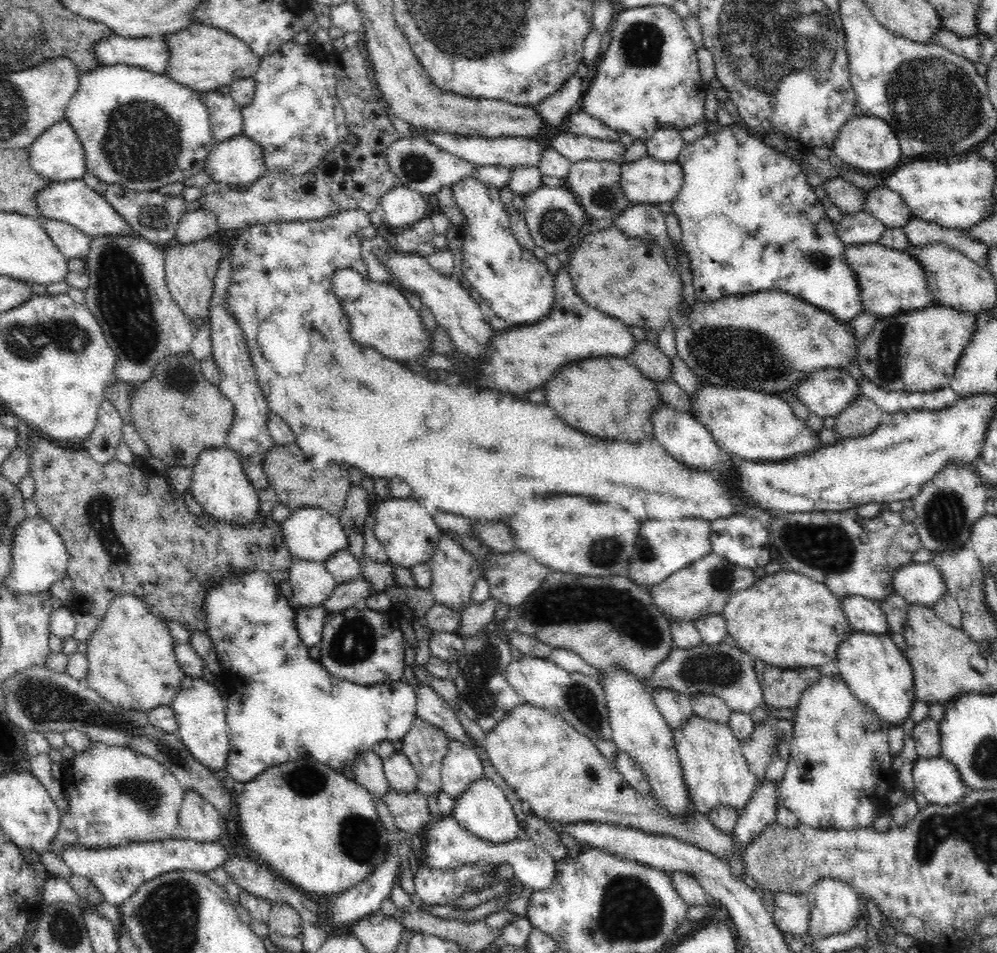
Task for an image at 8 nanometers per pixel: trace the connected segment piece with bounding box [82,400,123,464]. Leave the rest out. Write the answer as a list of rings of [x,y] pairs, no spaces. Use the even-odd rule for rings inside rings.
[[[109,400],[100,404],[98,426],[82,440],[96,462],[104,464],[115,459],[115,450],[122,440],[122,423],[116,407]]]

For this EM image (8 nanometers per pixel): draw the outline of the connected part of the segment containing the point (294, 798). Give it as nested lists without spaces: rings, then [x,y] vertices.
[[[302,758],[267,768],[263,773],[258,774],[256,778],[250,780],[250,782],[244,783],[244,791],[238,795],[238,799],[234,802],[234,807],[236,808],[236,822],[239,823],[241,832],[244,832],[244,836],[246,836],[248,848],[254,850],[264,860],[264,864],[274,871],[275,875],[288,878],[293,886],[305,891],[312,897],[327,899],[340,895],[356,886],[364,878],[370,876],[386,860],[386,854],[390,850],[390,841],[388,841],[390,837],[388,837],[388,831],[386,831],[384,825],[382,825],[381,821],[378,821],[376,816],[376,801],[371,791],[366,790],[356,780],[348,779],[344,773],[336,772],[330,766],[326,766],[317,760]]]

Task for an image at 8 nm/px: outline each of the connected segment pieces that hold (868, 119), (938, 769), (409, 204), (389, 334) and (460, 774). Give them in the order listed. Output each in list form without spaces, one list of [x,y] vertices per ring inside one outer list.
[[[863,114],[856,115],[843,126],[835,138],[832,149],[842,162],[860,168],[860,170],[866,170],[866,172],[881,172],[888,168],[892,170],[898,166],[903,154],[899,138],[891,124],[886,123],[883,119]]]
[[[918,757],[913,764],[915,791],[920,791],[928,802],[937,805],[956,805],[969,788],[960,778],[959,770],[947,758]]]
[[[404,185],[388,190],[380,202],[379,210],[383,220],[392,227],[408,228],[426,218],[429,203],[425,195]]]
[[[365,279],[361,295],[356,300],[339,299],[344,313],[351,321],[351,336],[362,346],[375,347],[384,356],[400,362],[416,362],[430,350],[432,337],[416,311],[404,297],[404,291],[389,283]]]
[[[450,740],[442,764],[441,790],[456,800],[475,780],[484,777],[482,763],[474,749]]]

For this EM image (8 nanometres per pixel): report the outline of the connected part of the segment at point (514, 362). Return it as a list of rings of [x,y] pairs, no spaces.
[[[565,265],[556,273],[555,290],[554,309],[542,321],[534,325],[511,326],[495,334],[486,364],[479,364],[476,368],[476,385],[523,398],[528,391],[542,387],[564,365],[594,357],[625,359],[636,350],[636,339],[629,331],[630,326],[601,313],[596,307],[588,306],[576,294]]]

